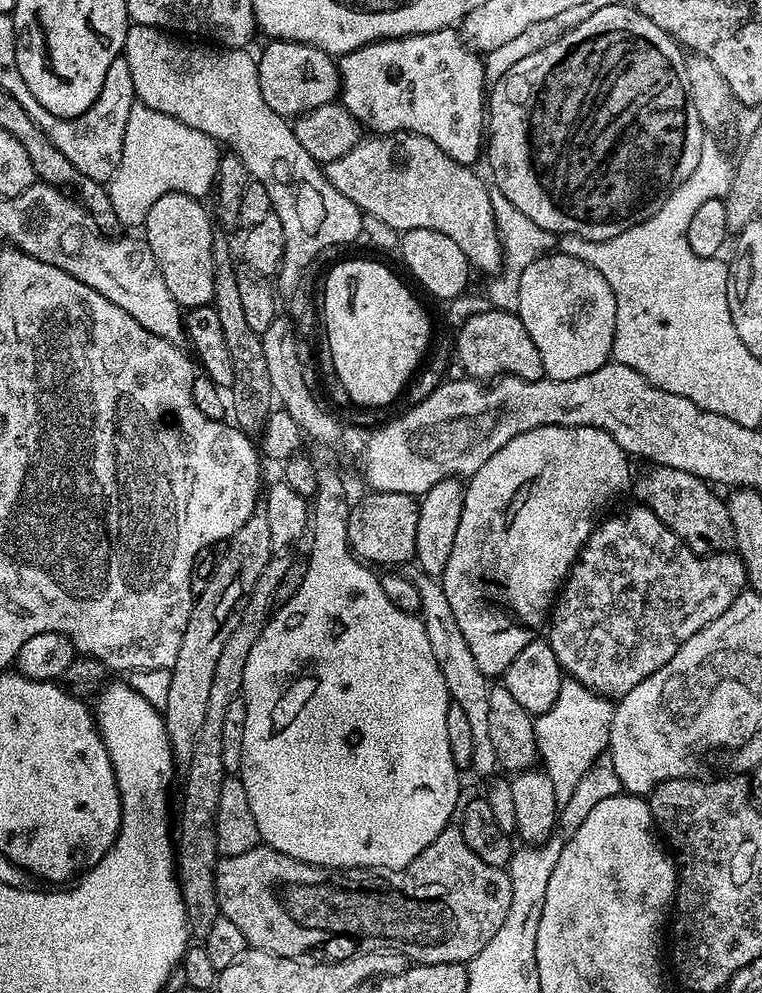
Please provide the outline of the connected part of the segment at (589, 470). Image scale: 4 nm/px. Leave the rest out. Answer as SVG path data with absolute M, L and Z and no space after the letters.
M542 426L510 438L494 458L486 458L478 471L467 477L458 535L440 583L478 670L487 678L503 677L522 646L545 627L564 580L601 519L600 511L627 484L629 487L628 463L628 453L602 430Z

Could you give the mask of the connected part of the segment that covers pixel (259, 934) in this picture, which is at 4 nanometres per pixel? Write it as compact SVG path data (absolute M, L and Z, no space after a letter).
M449 826L440 831L438 838L434 838L434 842L430 842L430 846L426 846L426 850L422 850L422 854L418 854L418 858L414 858L414 862L395 870L320 868L317 864L307 864L298 858L290 858L290 854L282 854L273 848L257 846L254 850L246 850L246 854L226 856L217 860L216 893L218 894L220 915L230 918L230 922L234 922L234 926L238 926L238 930L242 930L242 934L252 948L261 948L264 952L275 956L300 958L305 955L303 952L308 952L311 948L326 943L331 936L353 936L356 940L377 940L380 943L377 945L383 946L389 952L401 952L412 962L467 965L468 961L473 960L479 954L482 946L486 946L486 942L490 942L490 938L494 938L494 934L498 934L502 922L506 922L506 914L510 914L512 883L505 869L490 866L490 862L482 862L482 858L478 858L478 854L474 854L474 850L470 850L470 846L466 846L466 838L462 838L462 830L459 826Z

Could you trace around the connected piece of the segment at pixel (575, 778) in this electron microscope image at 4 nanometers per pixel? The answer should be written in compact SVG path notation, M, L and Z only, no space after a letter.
M568 678L558 690L558 702L554 702L550 710L535 717L536 750L542 757L543 771L548 773L550 782L554 782L557 805L570 802L578 782L591 770L597 757L605 753L613 707L611 699L591 692L577 680Z

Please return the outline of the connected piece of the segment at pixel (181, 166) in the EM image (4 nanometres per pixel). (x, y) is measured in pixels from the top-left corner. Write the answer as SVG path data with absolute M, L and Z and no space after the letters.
M137 102L130 110L130 122L126 122L126 142L122 146L122 158L118 162L112 179L107 181L106 187L110 206L114 206L114 214L121 225L139 229L144 223L146 214L154 202L170 194L181 192L186 196L204 198L213 191L216 174L220 170L222 152L215 140L206 134L162 114L158 110L150 110L144 104Z

